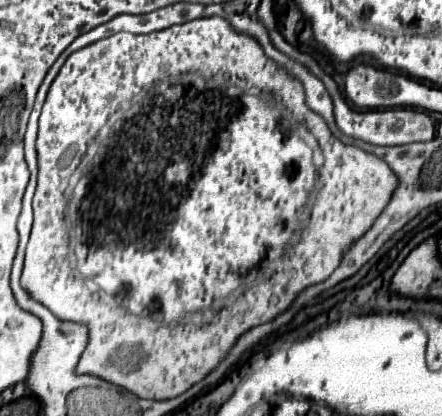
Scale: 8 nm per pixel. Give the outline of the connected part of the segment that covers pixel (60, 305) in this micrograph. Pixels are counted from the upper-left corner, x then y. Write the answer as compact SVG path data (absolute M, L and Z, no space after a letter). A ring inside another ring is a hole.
M219 16L191 20L187 24L171 26L171 28L159 30L159 32L151 32L151 34L119 32L119 34L113 34L109 38L103 38L91 46L85 46L85 48L73 52L71 58L67 60L67 64L61 66L57 78L53 80L53 84L49 88L47 100L43 104L41 118L39 118L37 156L39 156L39 184L37 184L37 192L33 198L35 222L33 222L31 238L27 244L21 286L35 300L39 300L51 312L55 312L57 318L75 320L75 322L83 322L89 326L91 336L89 336L87 350L83 352L79 366L77 366L79 374L95 374L107 382L113 382L117 386L127 388L129 392L137 394L139 398L151 398L151 400L175 398L175 396L183 394L185 390L189 390L193 384L203 380L221 362L221 358L229 352L229 348L237 336L241 336L245 330L249 330L257 324L273 320L273 316L277 316L281 310L285 310L285 306L303 288L307 288L311 284L319 284L325 278L329 278L331 272L339 266L341 256L347 250L347 246L355 238L359 238L367 232L367 228L373 224L373 220L385 208L385 204L389 202L389 198L397 186L395 174L381 158L367 154L355 146L345 146L339 140L335 140L333 134L329 132L325 120L307 108L305 94L303 94L303 88L299 86L299 82L291 80L281 68L277 68L277 64L273 64L269 58L265 58L261 46L251 36L233 32L231 26L227 24L227 20L223 20ZM185 68L191 68L191 72L183 74ZM295 123L302 124L313 137L315 136L314 138L319 142L318 146L320 147L316 149L316 152L313 153L312 149L297 136L297 132L295 132L297 124ZM297 216L301 232L291 237L297 228ZM187 312L197 312L197 317L188 318L185 316Z

